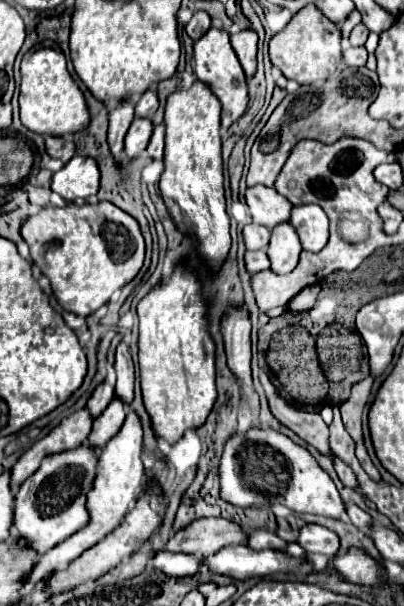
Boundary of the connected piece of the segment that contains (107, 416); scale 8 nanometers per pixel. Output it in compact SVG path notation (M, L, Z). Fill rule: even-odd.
M113 397L113 401L107 405L107 409L95 419L93 423L93 433L89 435L87 443L93 445L95 449L101 449L123 425L127 415L127 407L119 397Z

